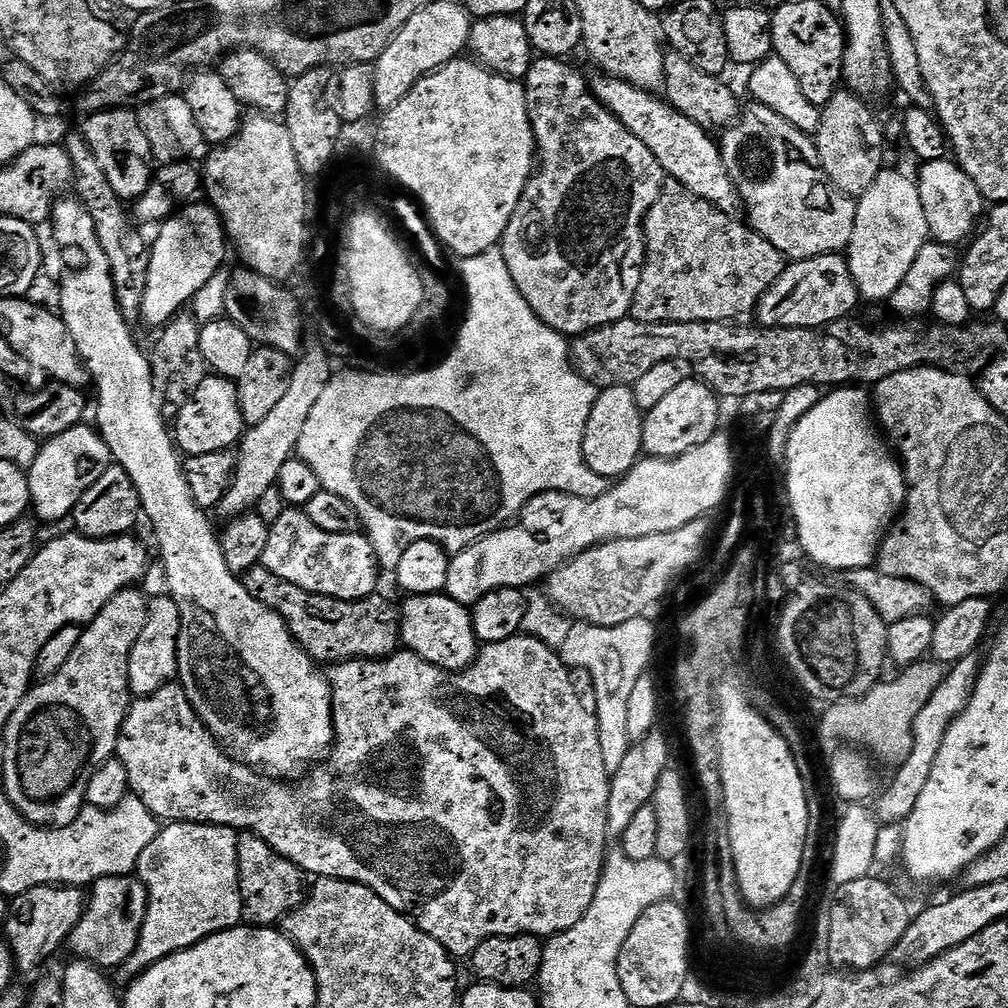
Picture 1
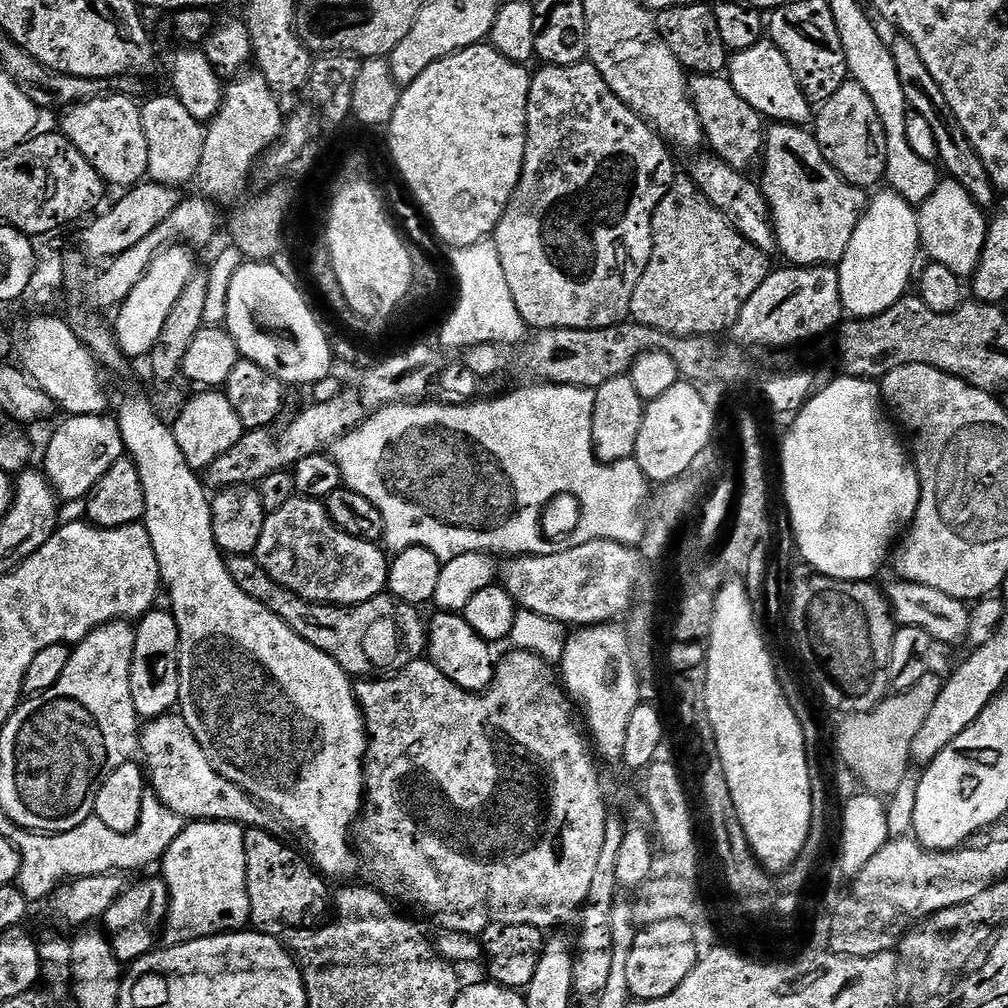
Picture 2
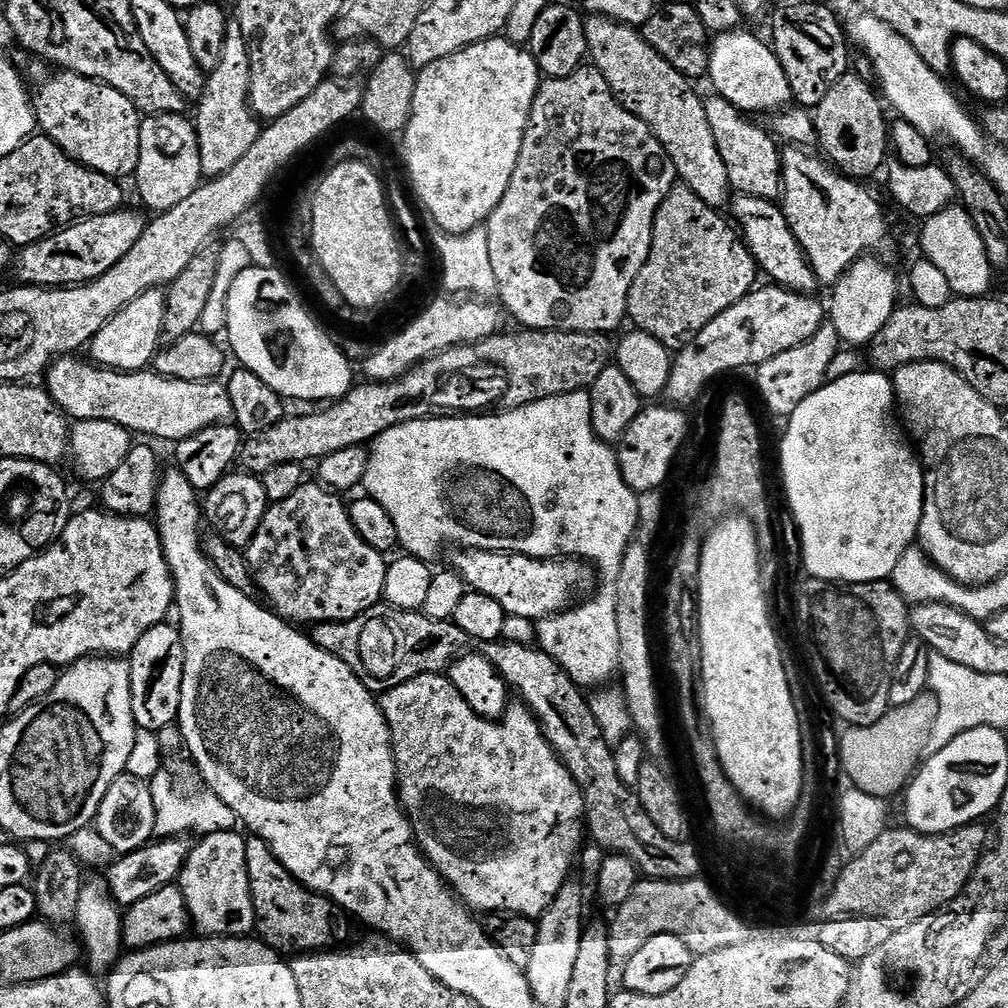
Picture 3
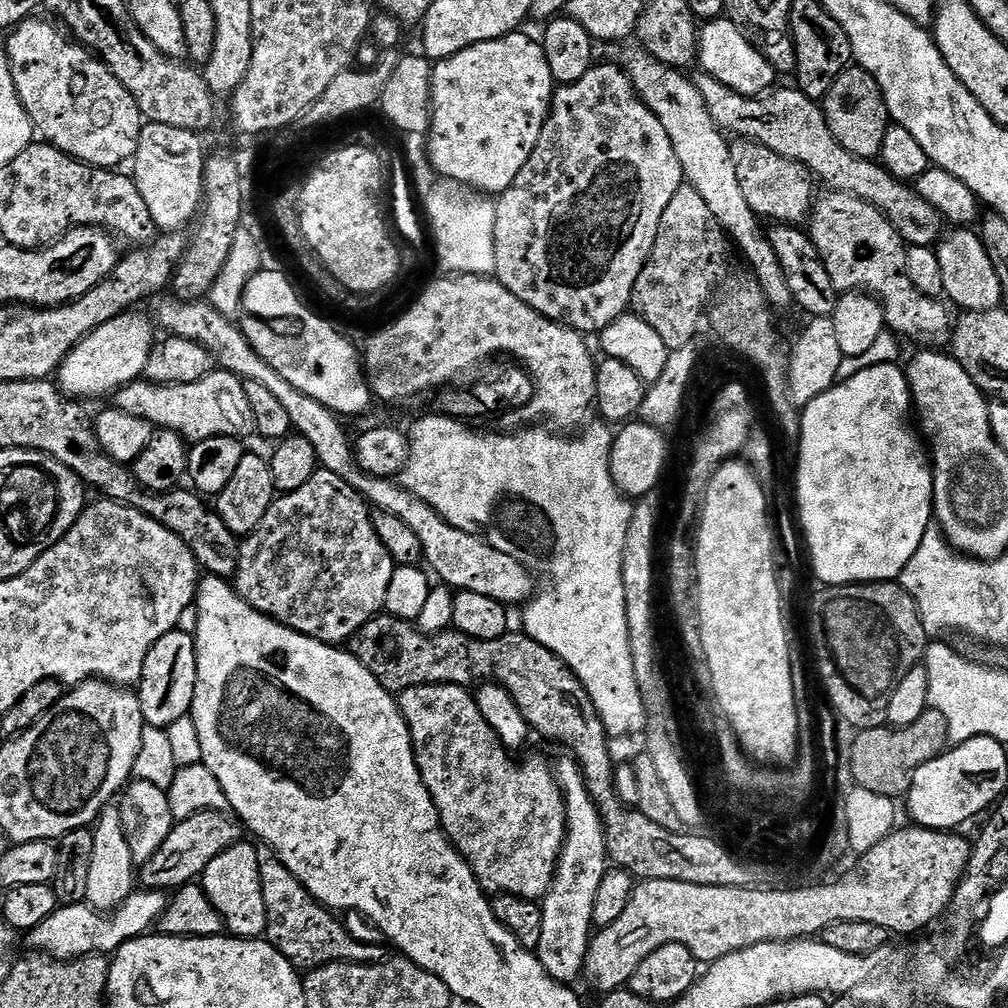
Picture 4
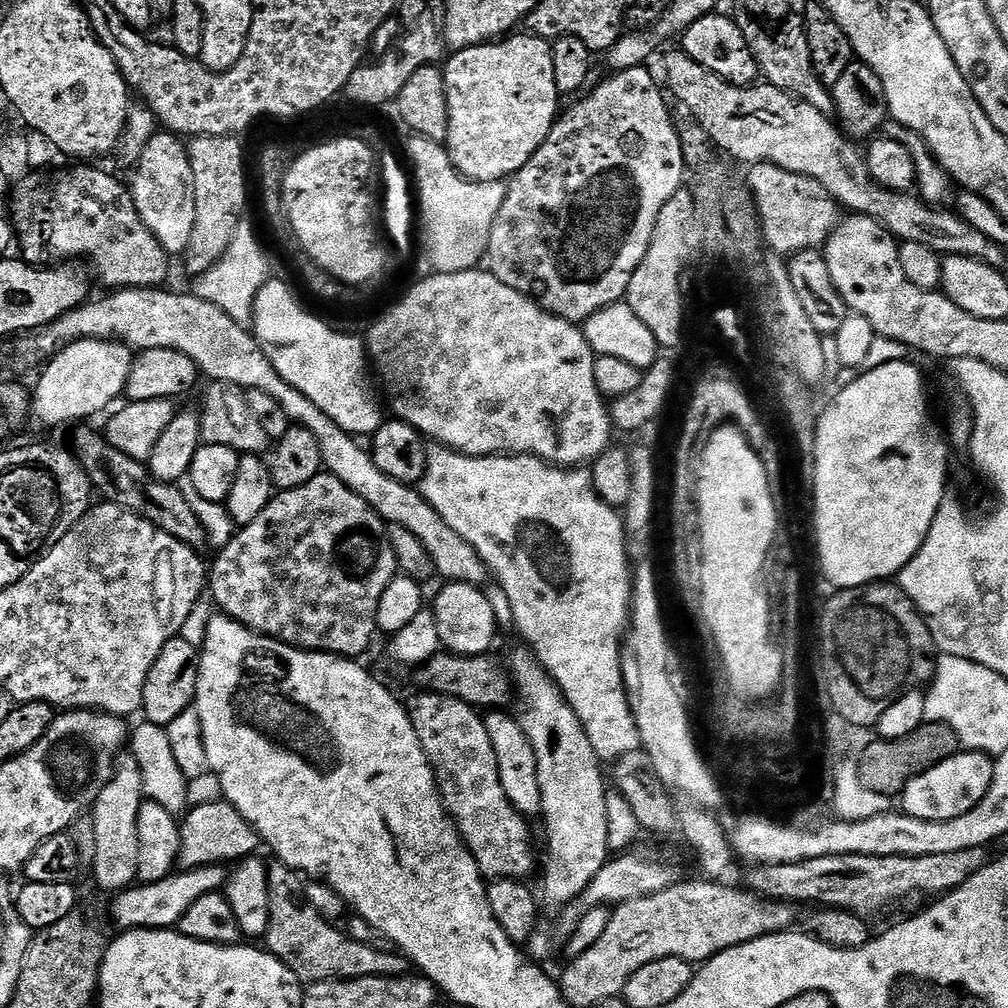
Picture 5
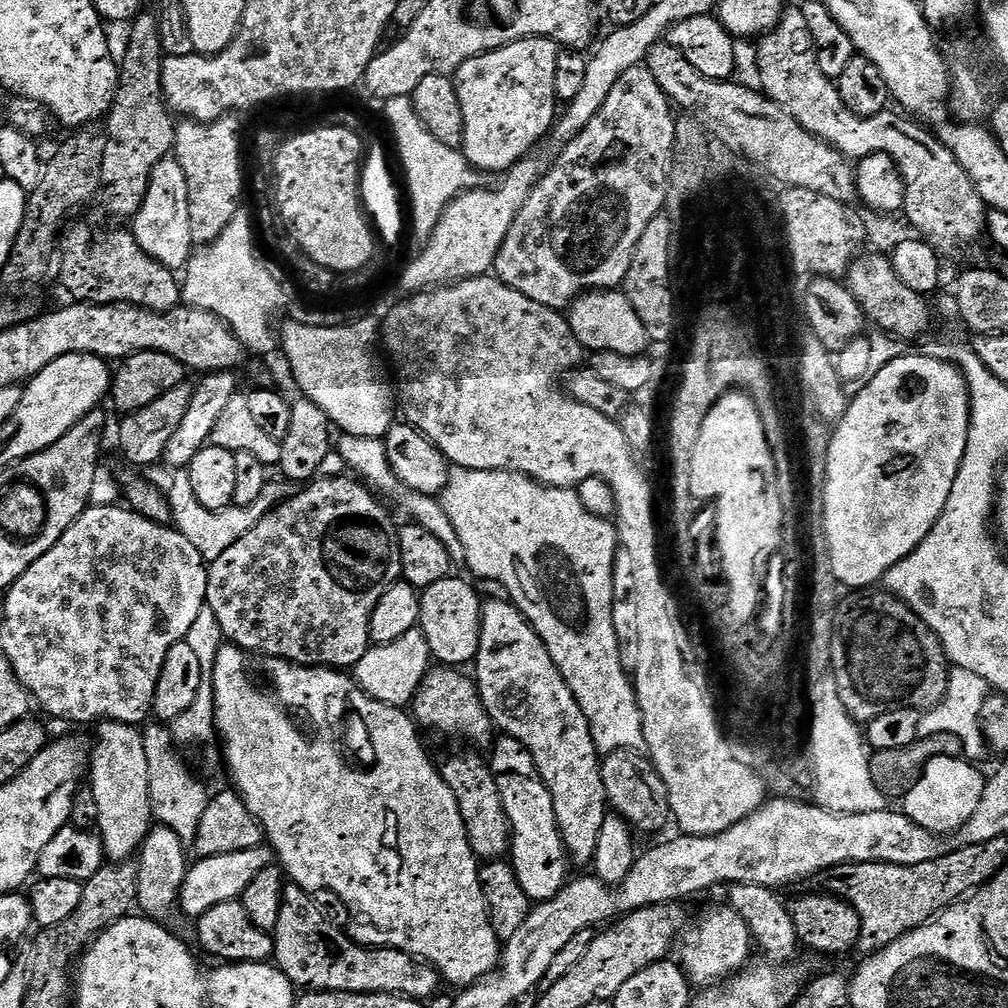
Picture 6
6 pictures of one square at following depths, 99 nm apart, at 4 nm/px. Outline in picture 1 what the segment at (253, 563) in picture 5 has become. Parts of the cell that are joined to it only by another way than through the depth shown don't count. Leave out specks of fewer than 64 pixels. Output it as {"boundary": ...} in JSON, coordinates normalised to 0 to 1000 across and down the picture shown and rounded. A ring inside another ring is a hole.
{"boundary":[[[283,503],[266,526],[261,560],[276,573],[292,577],[305,587],[336,595],[362,595],[374,586],[379,564],[373,555],[373,543],[364,531],[351,528],[324,528],[312,520],[305,507]]]}

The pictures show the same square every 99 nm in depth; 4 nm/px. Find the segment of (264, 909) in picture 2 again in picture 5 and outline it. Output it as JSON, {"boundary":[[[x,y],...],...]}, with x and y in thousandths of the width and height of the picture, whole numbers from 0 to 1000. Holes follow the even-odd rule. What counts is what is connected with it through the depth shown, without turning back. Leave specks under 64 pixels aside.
{"boundary":[[[277,855],[265,858],[267,879],[267,919],[264,940],[276,949],[303,977],[320,972],[354,972],[360,968],[400,968],[406,963],[404,948],[376,944],[365,937],[356,937],[340,929],[302,886],[303,874]],[[299,873],[299,874],[298,874]],[[393,947],[393,948],[392,948]]]}

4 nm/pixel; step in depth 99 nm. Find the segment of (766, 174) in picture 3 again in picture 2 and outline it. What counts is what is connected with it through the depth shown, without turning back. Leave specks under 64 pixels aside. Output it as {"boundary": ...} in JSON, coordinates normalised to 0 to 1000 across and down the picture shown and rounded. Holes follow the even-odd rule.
{"boundary":[[[690,73],[683,80],[683,90],[687,92],[687,104],[690,106],[696,125],[700,143],[711,156],[714,156],[724,166],[741,172],[742,166],[755,158],[759,150],[760,119],[754,112],[724,85],[714,73]]]}

